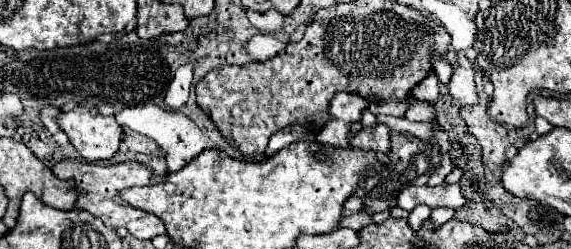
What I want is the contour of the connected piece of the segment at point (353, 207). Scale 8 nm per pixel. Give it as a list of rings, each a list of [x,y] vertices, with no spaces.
[[[358,187],[358,191],[346,201],[346,205],[344,205],[344,215],[352,215],[352,213],[358,213],[360,209],[362,209],[362,201],[364,201],[364,195],[366,195],[366,191],[364,191],[364,187]]]

